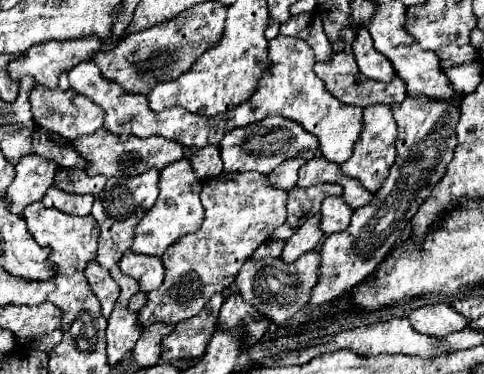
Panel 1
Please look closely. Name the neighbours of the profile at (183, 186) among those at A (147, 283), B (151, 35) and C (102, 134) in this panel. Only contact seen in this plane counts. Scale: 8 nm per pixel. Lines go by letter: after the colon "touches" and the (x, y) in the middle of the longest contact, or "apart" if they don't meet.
A: touches (145, 254)
B: apart
C: touches (172, 164)

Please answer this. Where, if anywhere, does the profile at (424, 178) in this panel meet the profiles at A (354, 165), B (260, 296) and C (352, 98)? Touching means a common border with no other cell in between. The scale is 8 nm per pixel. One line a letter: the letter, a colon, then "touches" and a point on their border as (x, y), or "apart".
A: touches (395, 148)
B: touches (318, 278)
C: touches (400, 102)

